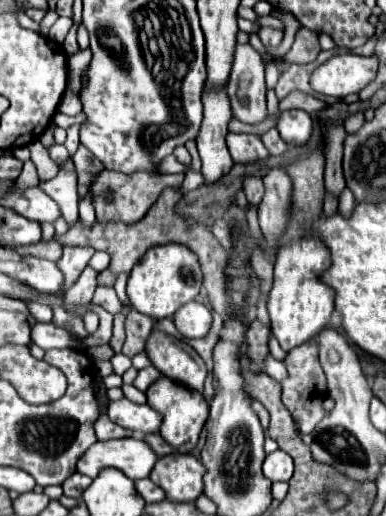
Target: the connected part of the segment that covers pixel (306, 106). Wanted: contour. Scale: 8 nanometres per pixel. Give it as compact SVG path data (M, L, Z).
M295 90L295 92L291 92L291 94L287 94L281 102L279 102L279 110L283 112L283 110L289 110L289 108L301 108L301 110L305 110L305 112L317 112L317 110L321 110L321 108L325 108L325 102L321 102L319 98L315 98L315 96L311 96L311 94L305 94L305 92L299 92L299 90Z

